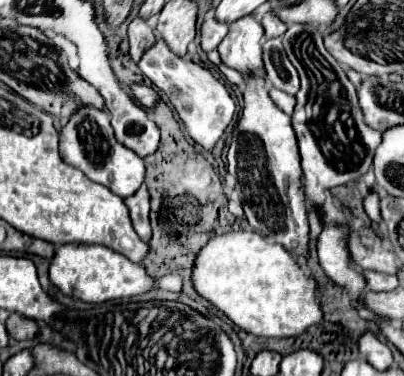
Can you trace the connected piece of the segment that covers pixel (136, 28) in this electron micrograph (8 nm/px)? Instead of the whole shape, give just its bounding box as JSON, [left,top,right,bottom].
[129,17,155,61]

